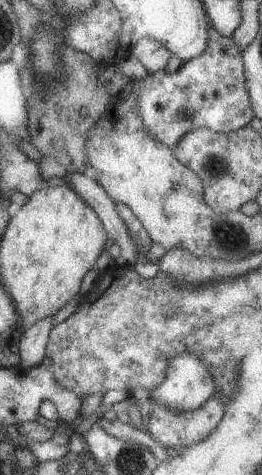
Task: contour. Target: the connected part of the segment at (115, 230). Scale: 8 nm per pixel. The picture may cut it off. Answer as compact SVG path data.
M76 171L64 173L64 177L49 183L57 181L66 183L96 213L102 223L102 227L104 227L104 231L106 231L107 238L110 241L114 241L114 244L120 247L120 255L118 255L118 259L115 259L113 263L120 265L120 267L122 265L131 267L134 259L136 259L136 253L138 253L138 245L134 243L134 240L126 231L126 225L122 223L122 219L120 219L116 211L115 201L110 199L110 196L103 190L103 187Z

